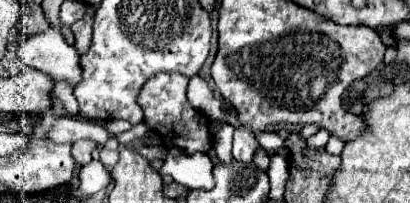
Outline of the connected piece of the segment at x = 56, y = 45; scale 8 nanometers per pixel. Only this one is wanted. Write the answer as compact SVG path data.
M50 28L34 36L18 36L18 58L40 72L46 72L56 82L66 80L72 86L80 82L82 70L74 46L68 46L60 30Z

